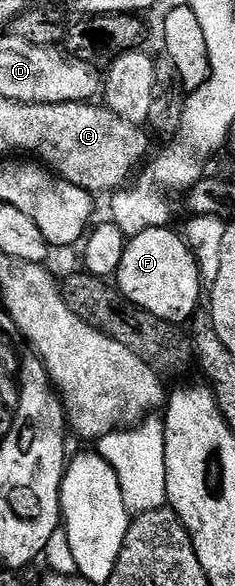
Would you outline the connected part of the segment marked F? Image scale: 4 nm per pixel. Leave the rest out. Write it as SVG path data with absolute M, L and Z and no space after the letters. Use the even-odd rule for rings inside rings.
M152 227L127 240L116 274L116 288L136 307L182 327L199 312L198 304L201 301L203 304L204 282L198 260L183 234L172 230L170 227Z

